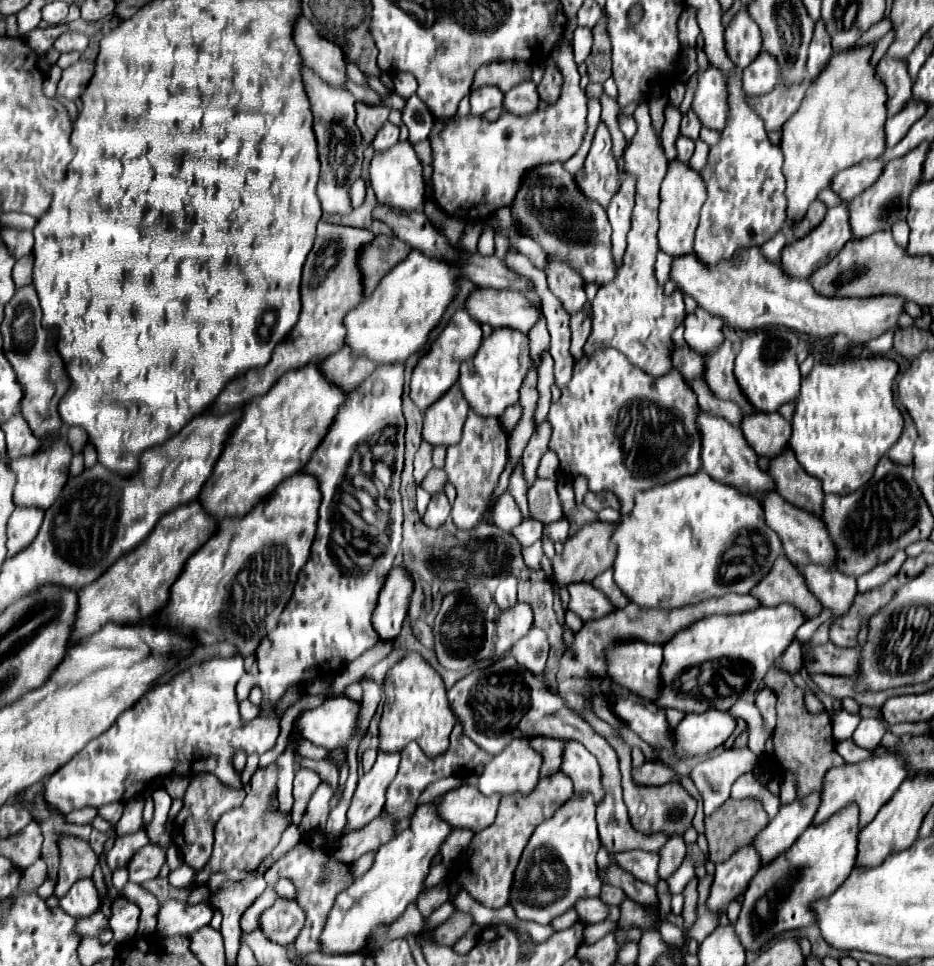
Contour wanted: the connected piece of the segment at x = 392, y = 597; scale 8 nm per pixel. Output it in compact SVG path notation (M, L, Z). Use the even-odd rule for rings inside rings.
M402 566L394 568L388 574L386 584L378 598L378 606L372 614L372 626L380 636L380 640L394 640L400 634L412 590L414 590L412 580Z

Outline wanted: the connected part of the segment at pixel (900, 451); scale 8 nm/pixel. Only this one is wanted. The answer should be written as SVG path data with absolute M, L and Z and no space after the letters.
M906 424L900 440L888 450L886 456L892 462L898 462L898 464L910 464L912 462L912 446L914 446L914 440L916 440L916 430L914 430L912 424Z

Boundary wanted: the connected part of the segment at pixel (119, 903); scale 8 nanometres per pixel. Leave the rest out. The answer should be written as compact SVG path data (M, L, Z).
M116 898L112 902L112 916L110 916L110 928L114 932L114 940L122 944L124 940L134 938L138 928L138 916L140 908L126 898Z

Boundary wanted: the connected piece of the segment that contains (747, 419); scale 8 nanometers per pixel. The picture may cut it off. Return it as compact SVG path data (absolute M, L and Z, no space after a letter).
M778 412L746 414L742 418L743 435L758 456L778 456L790 440L790 422Z

